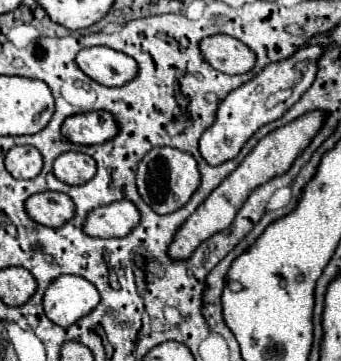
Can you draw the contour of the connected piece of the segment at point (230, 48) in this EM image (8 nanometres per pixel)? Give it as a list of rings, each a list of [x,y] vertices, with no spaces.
[[[211,35],[201,41],[203,57],[221,73],[239,75],[247,73],[255,65],[255,53],[229,35]]]

